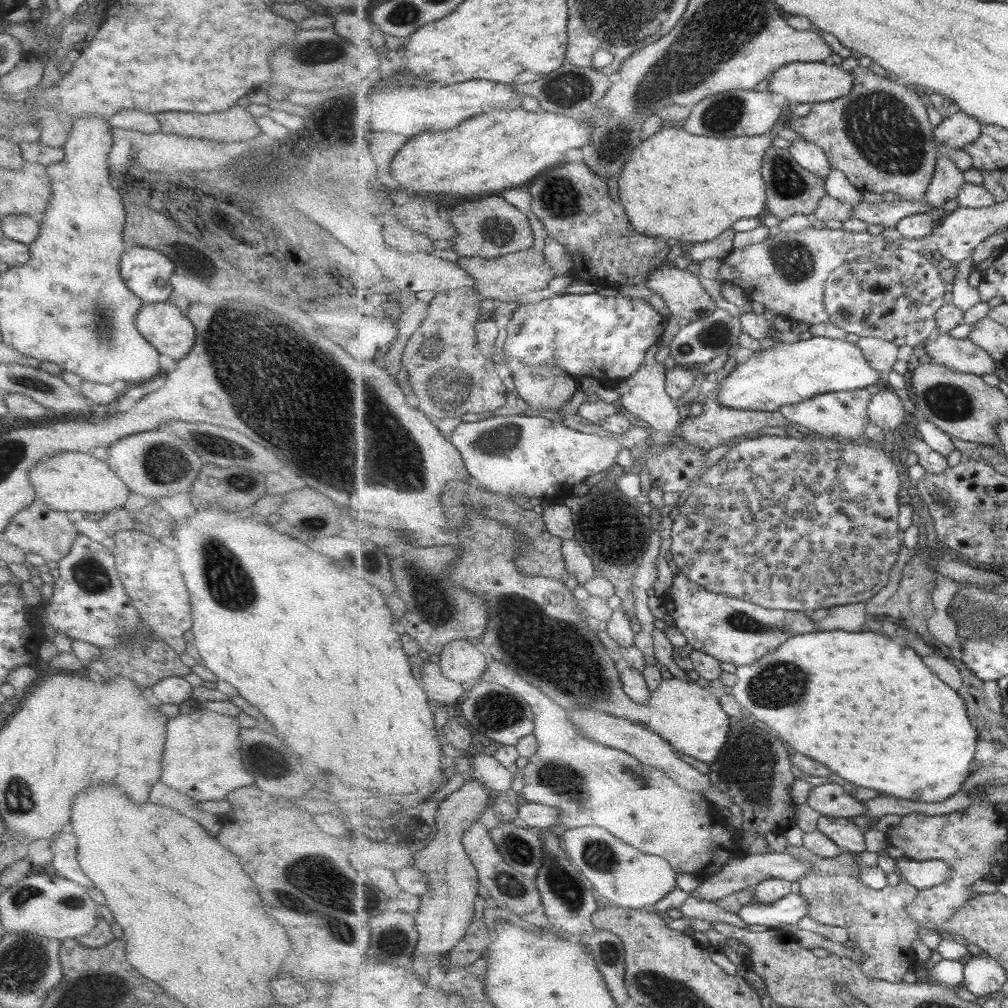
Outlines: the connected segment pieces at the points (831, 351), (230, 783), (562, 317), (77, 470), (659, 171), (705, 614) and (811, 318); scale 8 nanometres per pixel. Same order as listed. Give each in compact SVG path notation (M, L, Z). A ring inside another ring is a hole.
M812 336L810 339L798 340L796 343L780 341L765 343L762 350L756 351L745 363L735 366L733 373L723 379L718 401L722 406L731 408L775 412L785 406L799 404L819 395L863 390L877 382L879 382L879 372L871 368L863 351L856 344L826 336Z
M197 708L189 714L179 714L165 723L165 744L160 760L159 782L175 788L194 801L225 800L232 790L254 784L254 778L245 770L239 756L236 717Z
M619 293L615 297L601 294L557 294L556 297L543 299L538 303L520 304L506 326L507 342L505 356L507 360L521 360L528 366L559 366L559 369L573 377L585 378L607 376L608 380L624 380L631 378L641 370L647 351L660 342L661 334L665 332L667 319L653 306L643 299L633 299Z
M63 452L41 460L29 472L29 478L36 497L39 497L51 510L61 512L81 510L93 514L102 512L107 517L117 508L123 507L130 491L107 466L108 464L93 458L89 453Z
M665 124L662 127L661 132L655 136L651 136L649 140L645 140L641 144L641 148L637 148L629 160L629 164L625 166L623 170L623 176L621 176L621 200L623 200L623 206L627 208L627 214L629 214L631 224L634 225L635 230L644 234L645 236L669 236L669 239L677 239L680 242L691 243L704 243L712 241L721 236L726 230L733 229L733 226L737 221L743 218L756 218L762 217L767 211L768 206L768 194L766 187L766 180L762 175L762 166L766 159L766 153L772 146L772 140L775 138L777 129L773 130L773 135L769 133L761 136L734 136L731 138L707 138L707 136L693 136L689 132L685 132L685 128L682 125L677 124Z
M682 572L673 581L672 587L661 599L662 606L674 619L676 627L693 649L706 652L735 667L753 664L781 647L789 638L817 630L808 612L763 608L763 605L738 597L709 592Z
M811 228L803 232L780 232L765 242L734 249L722 261L718 279L723 284L735 284L745 290L750 300L778 313L782 323L797 321L802 326L821 324L830 320L826 311L826 281L831 273L845 263L885 249L888 238L869 233L847 232L843 228Z

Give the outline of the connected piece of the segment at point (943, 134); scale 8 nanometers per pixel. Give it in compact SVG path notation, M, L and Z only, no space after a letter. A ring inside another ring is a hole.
M959 111L936 126L936 142L954 149L965 149L982 136L983 125L977 119Z

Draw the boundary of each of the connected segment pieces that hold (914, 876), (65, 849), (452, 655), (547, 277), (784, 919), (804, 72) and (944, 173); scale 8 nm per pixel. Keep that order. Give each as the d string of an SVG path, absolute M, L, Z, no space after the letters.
M895 853L896 866L902 880L918 887L934 886L945 882L953 874L952 866L944 860L919 862L905 854Z
M59 832L51 838L52 868L59 877L89 888L92 882L79 870L75 860L75 842L72 832Z
M455 641L444 648L439 663L447 678L463 684L477 683L489 661L490 657L481 647L468 641Z
M535 246L495 259L459 256L457 263L475 278L477 290L483 297L498 298L505 302L515 300L514 296L518 294L525 294L532 290L545 290L549 286L549 282L558 276L557 272L547 263L543 250Z
M799 892L789 893L786 897L767 904L753 902L739 911L739 916L749 924L762 924L769 928L777 928L784 924L796 925L808 914L805 896Z
M803 61L789 63L770 78L768 90L792 107L798 104L827 103L849 96L855 88L855 74L845 71L839 65L825 64L823 61Z
M941 156L938 160L934 179L925 196L925 201L936 211L942 211L949 200L957 199L961 187L966 183L963 171L957 168L957 164L951 162L949 157Z

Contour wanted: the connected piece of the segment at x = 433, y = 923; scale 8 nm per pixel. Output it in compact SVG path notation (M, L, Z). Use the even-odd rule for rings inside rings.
M473 774L457 792L439 805L436 814L437 836L432 844L416 852L415 868L423 872L427 883L451 884L451 886L429 886L429 892L419 899L419 909L412 913L420 934L414 954L413 971L418 973L423 981L429 980L431 968L447 967L449 950L453 950L457 943L465 938L467 929L474 921L480 880L478 870L467 854L463 840L467 831L481 818L481 812L490 810L491 801L491 788Z

